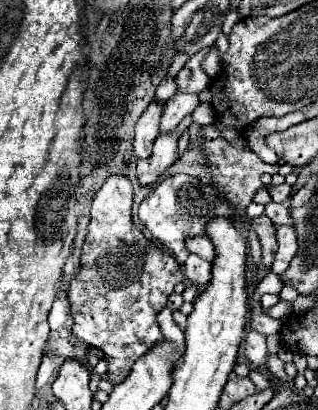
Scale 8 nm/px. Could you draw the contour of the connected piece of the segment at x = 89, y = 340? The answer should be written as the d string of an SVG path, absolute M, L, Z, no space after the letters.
M110 176L100 192L92 200L92 220L88 226L88 236L82 246L82 258L80 258L80 272L70 282L68 298L70 298L70 310L74 318L72 332L76 338L86 342L88 346L94 346L104 352L108 360L108 380L112 384L122 382L130 370L132 364L146 354L156 342L160 342L164 336L160 332L160 326L156 322L156 314L160 308L166 306L168 296L174 292L174 286L184 280L184 274L176 260L160 250L152 240L148 240L132 222L132 182L126 176Z

